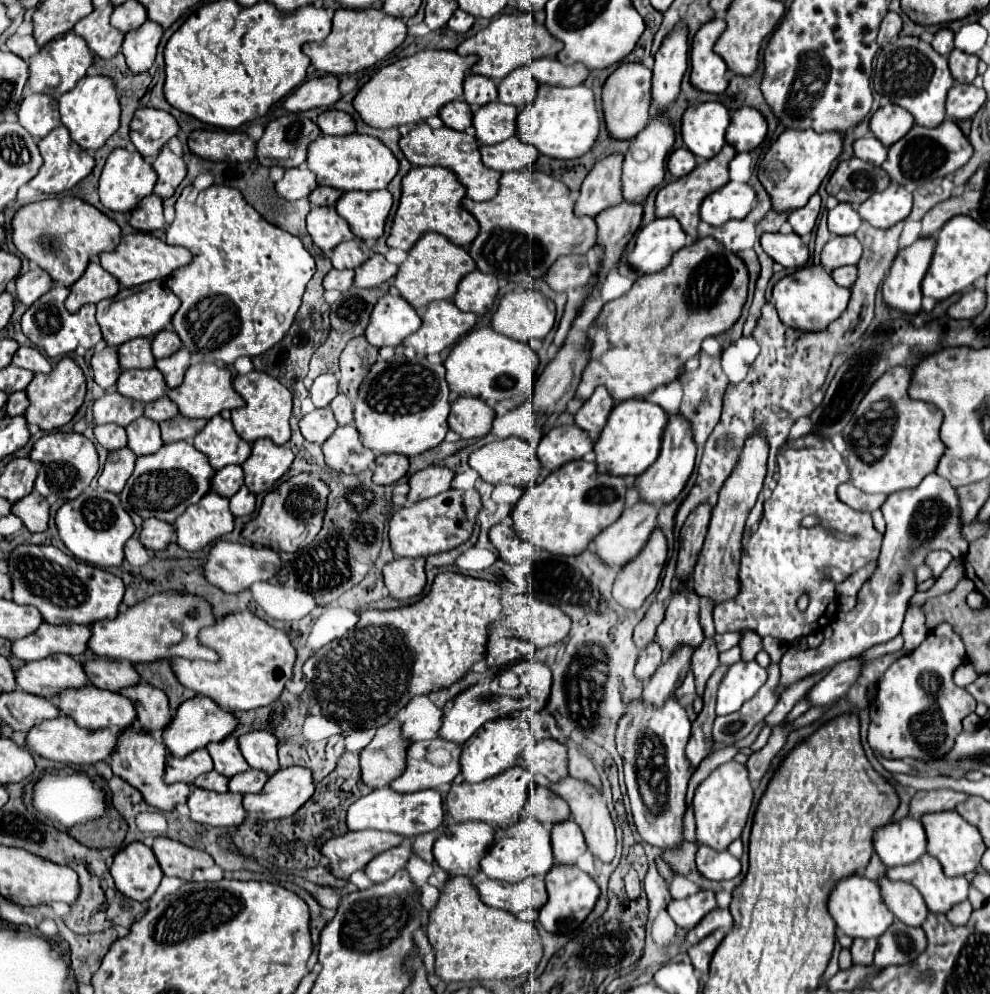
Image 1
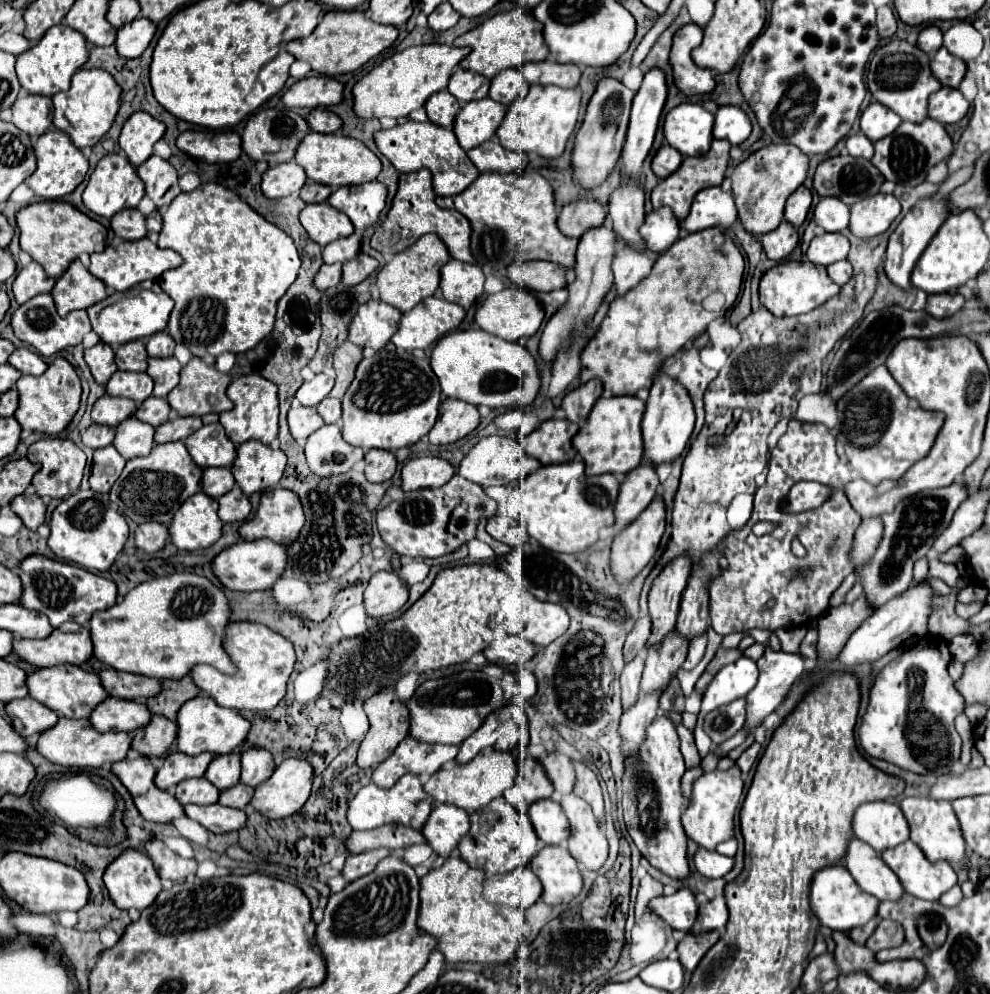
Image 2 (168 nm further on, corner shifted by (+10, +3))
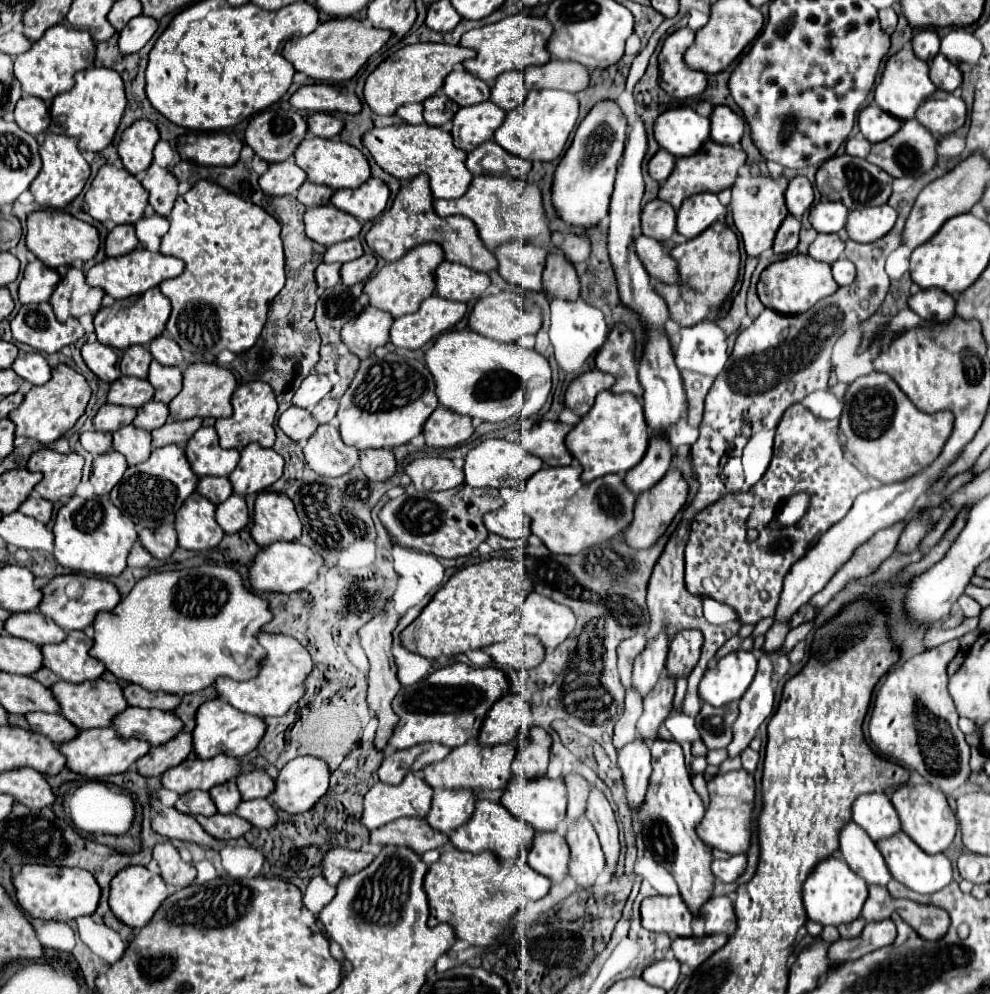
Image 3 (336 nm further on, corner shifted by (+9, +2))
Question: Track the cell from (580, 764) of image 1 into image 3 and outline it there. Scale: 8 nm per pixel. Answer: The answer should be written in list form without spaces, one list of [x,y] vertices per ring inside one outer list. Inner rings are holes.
[[[595,787],[589,793],[587,811],[585,813],[587,813],[589,821],[593,823],[597,835],[599,835],[599,841],[601,841],[601,847],[603,847],[609,871],[615,871],[615,863],[617,863],[617,857],[619,857],[619,839],[617,839],[619,829],[617,829],[615,813],[613,813],[609,801]]]

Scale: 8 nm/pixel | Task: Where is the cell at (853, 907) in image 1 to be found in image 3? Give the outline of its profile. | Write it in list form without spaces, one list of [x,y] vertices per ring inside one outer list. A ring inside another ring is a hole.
[[[833,855],[829,859],[823,859],[817,863],[813,873],[803,885],[803,903],[807,909],[807,915],[811,921],[821,923],[821,925],[843,925],[843,923],[853,923],[855,919],[861,917],[861,909],[867,901],[867,883],[849,871],[847,863],[839,857]]]

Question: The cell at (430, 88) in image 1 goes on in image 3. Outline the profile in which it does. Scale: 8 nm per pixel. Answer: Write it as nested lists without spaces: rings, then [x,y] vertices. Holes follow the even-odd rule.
[[[415,43],[399,49],[391,57],[387,57],[365,81],[363,99],[369,109],[377,115],[395,115],[401,105],[407,103],[421,103],[427,97],[435,95],[441,87],[445,77],[453,71],[453,65],[471,59],[475,55],[473,49],[465,49],[459,45],[447,43]]]

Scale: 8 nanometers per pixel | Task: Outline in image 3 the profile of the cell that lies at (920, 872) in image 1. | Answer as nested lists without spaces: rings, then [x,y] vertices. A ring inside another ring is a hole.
[[[903,831],[893,835],[891,839],[883,839],[881,843],[877,843],[877,849],[881,851],[881,855],[883,855],[883,859],[885,859],[889,871],[893,875],[893,879],[903,883],[911,891],[917,891],[917,893],[923,893],[923,895],[931,895],[931,893],[941,891],[943,887],[947,887],[953,881],[953,867],[951,867],[951,861],[947,859],[947,855],[943,855],[943,853],[927,855]]]

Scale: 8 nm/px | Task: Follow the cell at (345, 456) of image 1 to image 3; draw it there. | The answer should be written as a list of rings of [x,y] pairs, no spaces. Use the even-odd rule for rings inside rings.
[[[331,423],[319,425],[313,437],[303,447],[307,465],[323,477],[339,477],[353,469],[359,461],[359,451],[341,441],[339,429]]]

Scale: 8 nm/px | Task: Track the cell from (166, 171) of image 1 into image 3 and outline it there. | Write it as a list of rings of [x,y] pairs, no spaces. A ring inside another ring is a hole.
[[[151,163],[141,175],[141,185],[149,191],[149,205],[163,217],[167,217],[177,199],[177,179],[169,169]]]

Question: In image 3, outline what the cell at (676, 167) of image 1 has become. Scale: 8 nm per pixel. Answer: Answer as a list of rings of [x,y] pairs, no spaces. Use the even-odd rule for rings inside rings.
[[[659,149],[659,151],[655,153],[655,157],[649,161],[649,175],[651,175],[655,181],[663,183],[663,181],[671,175],[673,167],[675,167],[675,157],[673,157],[669,151]]]

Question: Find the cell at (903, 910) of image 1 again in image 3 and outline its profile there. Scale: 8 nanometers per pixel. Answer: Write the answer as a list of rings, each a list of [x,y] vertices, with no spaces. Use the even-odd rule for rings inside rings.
[[[853,821],[847,823],[839,835],[841,841],[841,855],[849,869],[857,873],[867,885],[877,885],[877,887],[887,887],[887,883],[893,879],[883,855],[875,847],[875,843],[861,831]]]

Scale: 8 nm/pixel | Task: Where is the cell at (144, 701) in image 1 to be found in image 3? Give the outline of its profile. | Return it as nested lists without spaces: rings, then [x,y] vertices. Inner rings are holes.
[[[181,731],[173,739],[169,739],[163,745],[155,745],[149,749],[147,755],[143,755],[139,763],[139,773],[143,777],[153,777],[153,775],[163,775],[169,767],[175,767],[181,763],[189,753],[191,753],[191,735]]]

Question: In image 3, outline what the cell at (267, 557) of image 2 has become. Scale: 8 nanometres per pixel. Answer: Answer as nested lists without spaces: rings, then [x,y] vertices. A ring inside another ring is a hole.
[[[275,541],[267,547],[263,547],[259,551],[259,555],[253,559],[251,567],[249,567],[249,583],[251,583],[251,591],[257,593],[293,593],[293,591],[301,591],[307,583],[311,583],[317,573],[319,567],[323,565],[321,555],[309,551],[309,547],[297,543],[297,541]]]

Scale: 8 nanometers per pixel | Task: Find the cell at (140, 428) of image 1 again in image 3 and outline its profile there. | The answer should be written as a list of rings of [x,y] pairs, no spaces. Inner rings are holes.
[[[125,425],[113,433],[113,449],[123,453],[129,465],[141,463],[151,455],[151,433],[135,425]]]

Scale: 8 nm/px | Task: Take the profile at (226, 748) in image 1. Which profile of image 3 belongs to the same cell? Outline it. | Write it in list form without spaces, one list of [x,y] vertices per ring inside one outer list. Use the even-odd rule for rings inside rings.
[[[225,781],[217,787],[213,787],[213,791],[209,791],[209,793],[211,793],[211,799],[215,801],[219,813],[225,813],[225,815],[233,813],[235,807],[241,803],[241,793],[239,793],[235,781]]]

